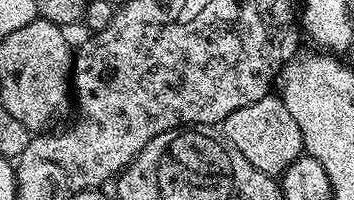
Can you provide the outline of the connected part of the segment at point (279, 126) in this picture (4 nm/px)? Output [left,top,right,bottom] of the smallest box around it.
[219,96,303,174]

